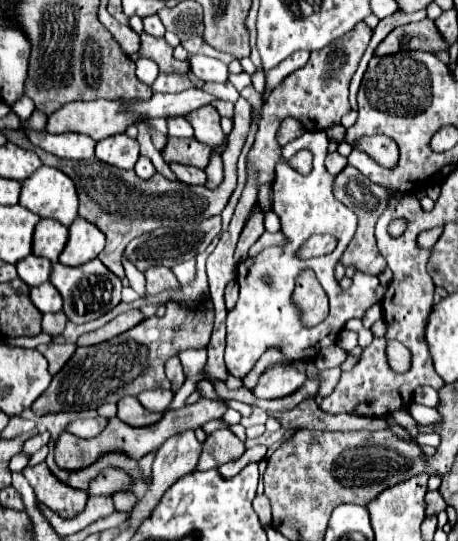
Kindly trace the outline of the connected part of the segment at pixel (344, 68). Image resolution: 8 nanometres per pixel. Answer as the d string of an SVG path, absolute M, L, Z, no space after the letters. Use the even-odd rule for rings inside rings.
M361 21L357 27L353 27L351 31L347 31L345 35L341 35L339 39L335 39L333 43L329 43L327 47L313 51L307 65L301 67L299 71L291 73L283 83L279 83L273 93L269 95L269 101L265 103L263 109L263 119L259 123L259 131L255 135L255 143L247 155L247 185L243 189L243 195L237 203L235 215L231 219L229 229L221 235L221 241L217 243L215 251L209 255L207 259L207 277L209 277L209 287L211 287L211 301L213 301L213 309L215 309L215 325L213 325L213 335L211 341L207 345L209 351L209 359L207 365L203 367L203 371L213 377L213 379L221 379L225 381L227 375L227 367L223 363L223 349L225 349L225 301L223 301L223 289L229 281L233 281L237 277L237 263L233 261L233 253L239 241L239 233L245 225L245 219L249 215L249 209L257 203L257 195L259 195L259 187L265 183L273 181L275 175L275 165L281 161L281 145L277 143L277 133L281 127L281 121L287 117L297 119L305 131L325 131L333 125L337 125L341 121L341 117L351 109L349 107L349 99L347 99L347 89L349 89L349 81L359 65L359 59L363 57L367 45L371 39L371 29Z

